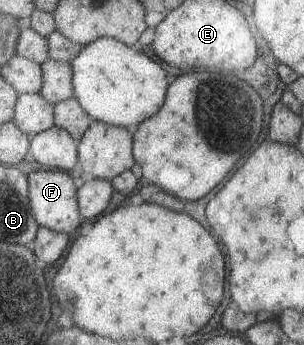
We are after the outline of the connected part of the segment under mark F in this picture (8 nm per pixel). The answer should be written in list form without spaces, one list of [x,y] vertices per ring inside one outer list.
[[[64,170],[32,172],[28,176],[32,209],[38,223],[67,234],[76,231],[85,219],[82,217],[80,205],[78,205],[79,191],[76,189],[77,183],[74,183],[74,177]]]

